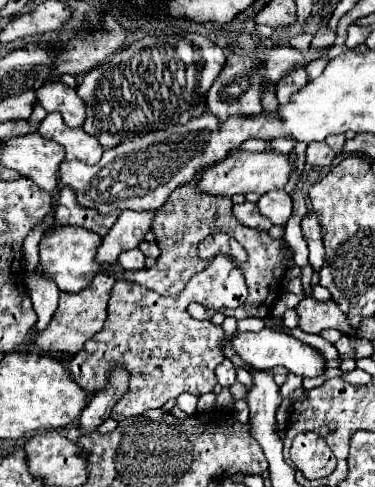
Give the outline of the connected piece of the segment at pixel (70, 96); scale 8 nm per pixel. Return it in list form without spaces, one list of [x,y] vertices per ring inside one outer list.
[[[60,80],[42,84],[36,90],[36,102],[46,112],[60,112],[68,126],[80,126],[84,120],[84,104],[74,88],[68,88]]]

